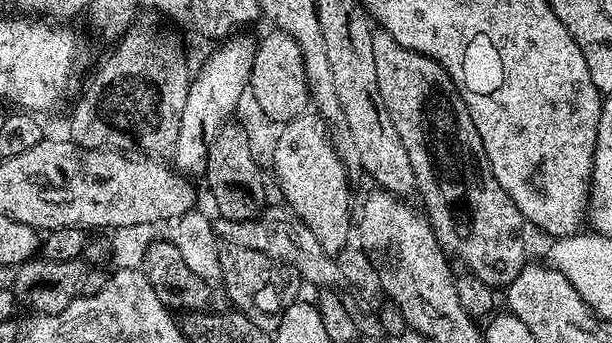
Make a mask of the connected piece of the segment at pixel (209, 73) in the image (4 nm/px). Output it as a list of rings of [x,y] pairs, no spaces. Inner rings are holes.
[[[241,36],[227,37],[220,42],[214,48],[217,50],[202,63],[201,70],[198,73],[196,70],[195,76],[189,82],[187,103],[183,106],[183,115],[179,119],[179,137],[171,154],[176,172],[182,175],[204,174],[209,145],[215,143],[222,125],[232,118],[229,116],[236,111],[241,96],[246,96],[257,41]]]

